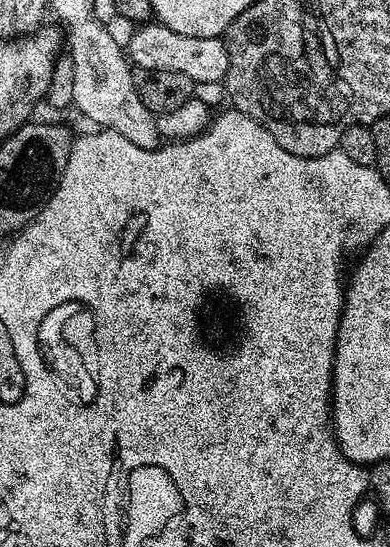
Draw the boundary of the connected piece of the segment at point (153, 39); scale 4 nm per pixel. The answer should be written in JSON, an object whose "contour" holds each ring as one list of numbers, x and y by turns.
{"contour":[[157,22,137,25,130,36,128,59,135,69,151,72,152,70,176,70,188,74,195,85,214,84,225,81,228,74,230,58,225,43,219,37,192,38,188,34,176,34,168,26]]}

